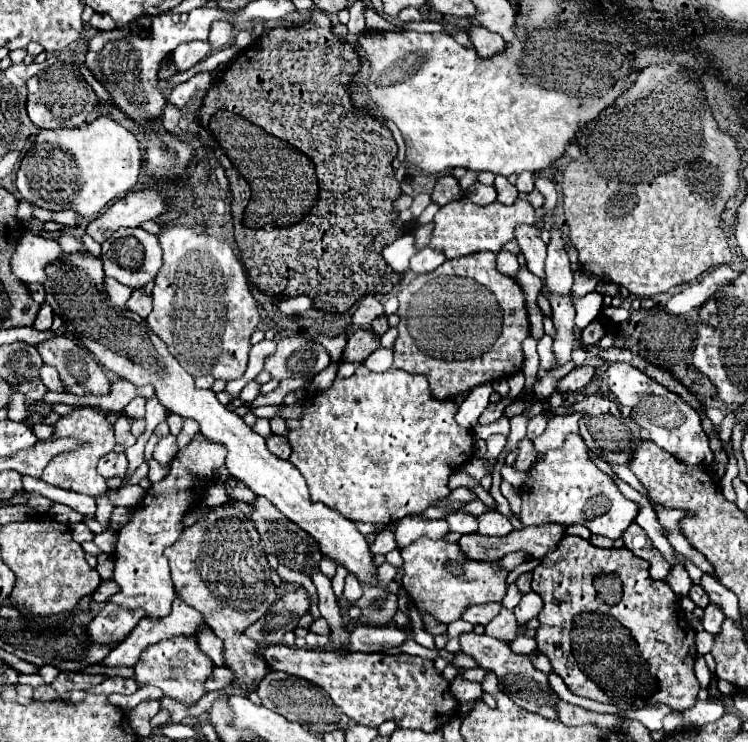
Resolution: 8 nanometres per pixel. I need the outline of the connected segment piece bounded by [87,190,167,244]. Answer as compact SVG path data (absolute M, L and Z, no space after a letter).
M155 190L145 192L129 192L125 198L117 200L107 208L105 214L91 220L87 224L87 234L103 244L117 228L135 228L145 220L153 220L155 216L167 212L163 198Z

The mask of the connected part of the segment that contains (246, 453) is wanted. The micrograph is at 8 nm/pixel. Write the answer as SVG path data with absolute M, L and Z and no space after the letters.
M69 254L63 262L55 262L47 266L47 280L43 286L47 292L45 296L47 304L53 308L57 316L63 318L67 330L73 328L73 332L95 354L95 360L103 368L119 374L121 378L133 382L135 386L151 384L155 388L157 400L167 410L197 420L203 436L227 446L229 454L225 466L233 478L241 480L255 494L265 496L291 522L295 522L299 528L309 532L319 542L323 554L333 558L337 564L345 564L345 568L351 574L355 574L359 582L365 584L375 582L377 568L373 566L373 554L369 552L369 544L365 536L357 532L351 520L341 516L337 510L311 502L305 478L291 462L273 456L267 450L265 438L253 432L237 412L227 410L215 398L213 390L197 388L193 376L181 368L181 364L169 354L165 342L153 330L149 330L147 322L141 316L125 308L115 308L105 300L107 294L103 290L103 268L99 258L89 254L87 256Z

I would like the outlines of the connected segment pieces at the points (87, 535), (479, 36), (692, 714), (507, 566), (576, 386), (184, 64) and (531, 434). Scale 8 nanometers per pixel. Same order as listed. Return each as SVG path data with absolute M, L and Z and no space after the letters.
M77 522L77 524L73 524L71 526L71 534L73 534L73 538L77 540L77 542L85 542L85 540L93 540L93 532L83 524L83 522Z
M471 26L469 36L471 36L471 42L473 42L479 58L493 58L493 56L497 56L497 54L501 54L505 50L503 38L499 34L489 32L487 28Z
M697 700L697 704L685 712L681 712L683 720L689 724L689 726L701 726L701 724L707 724L707 722L715 722L719 720L721 716L725 714L725 708L721 701L717 700Z
M511 552L511 554L507 554L503 560L499 560L497 566L503 566L503 570L511 572L511 570L513 570L515 566L519 566L523 560L525 560L525 554L523 554L523 552Z
M593 366L573 368L567 376L563 376L561 380L557 380L557 390L559 392L577 392L577 390L583 390L591 382L593 374L595 374Z
M183 42L177 46L177 50L173 52L177 56L177 70L179 72L187 72L189 68L193 68L197 62L201 62L213 48L209 46L209 42Z
M537 414L535 418L529 420L529 426L527 426L527 438L529 440L535 440L537 436L541 436L545 432L545 426L547 426L547 418L543 414Z

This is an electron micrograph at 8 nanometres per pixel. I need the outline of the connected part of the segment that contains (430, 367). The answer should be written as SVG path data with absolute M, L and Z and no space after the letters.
M479 252L463 258L447 260L427 274L419 274L399 294L399 336L395 340L395 368L409 374L423 374L429 380L431 394L437 400L451 400L461 392L473 390L481 384L491 384L521 372L523 350L521 342L529 336L529 322L525 310L525 296L521 286L497 272L495 254Z

